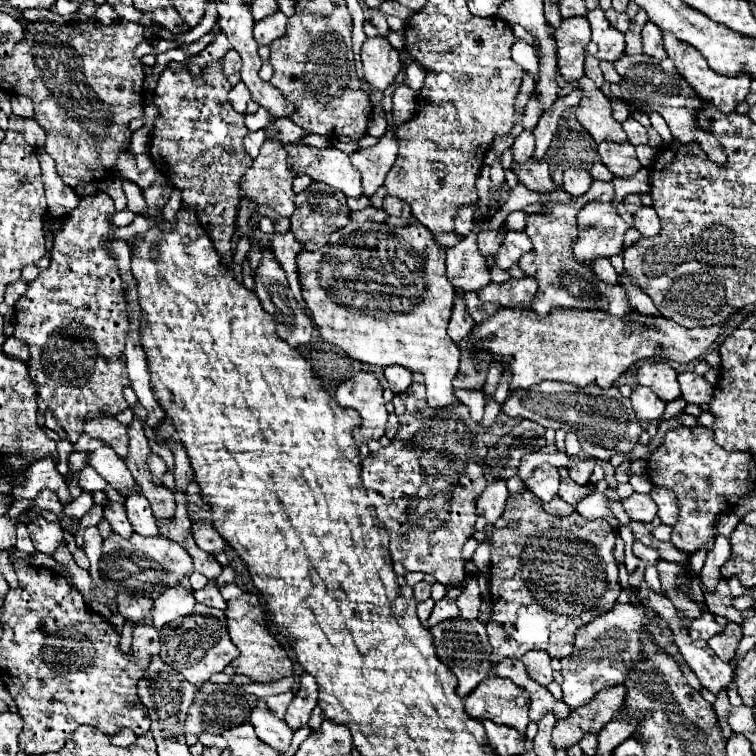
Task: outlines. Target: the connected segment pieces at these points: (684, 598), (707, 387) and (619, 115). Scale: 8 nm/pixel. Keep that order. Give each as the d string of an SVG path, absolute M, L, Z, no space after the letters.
M658 560L656 568L660 572L660 582L666 590L666 596L674 602L674 606L678 610L682 610L686 614L686 618L690 618L690 620L698 618L700 606L688 598L690 578L688 578L684 566L674 564L674 562L666 562L666 560Z
M680 372L678 382L682 388L682 398L690 404L708 404L710 396L714 392L714 386L694 372Z
M618 98L618 100L612 100L612 116L618 120L618 122L624 122L630 118L630 110L628 106L624 106L624 102Z

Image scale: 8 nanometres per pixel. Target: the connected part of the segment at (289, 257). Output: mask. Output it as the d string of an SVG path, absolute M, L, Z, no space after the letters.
M284 232L284 234L274 234L272 238L272 252L276 256L276 260L280 262L282 270L286 272L288 276L288 284L296 296L296 300L304 306L304 300L302 300L302 288L300 288L300 282L298 282L298 272L296 272L296 256L298 252L302 250L302 246L296 242L294 234L292 232Z

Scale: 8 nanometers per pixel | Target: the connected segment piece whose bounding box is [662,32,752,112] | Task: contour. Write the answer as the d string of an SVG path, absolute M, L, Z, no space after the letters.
M664 32L662 38L664 38L664 48L666 48L666 52L668 52L668 58L674 60L678 72L680 72L682 76L686 76L686 80L690 82L690 86L692 86L702 98L706 98L710 104L714 104L720 112L732 112L732 110L746 98L746 94L750 92L750 80L752 80L752 78L746 76L744 72L740 72L738 76L732 76L732 78L720 76L720 74L716 74L716 72L708 66L706 58L704 58L696 48L692 48L690 44L678 40L674 34L668 34L668 32Z

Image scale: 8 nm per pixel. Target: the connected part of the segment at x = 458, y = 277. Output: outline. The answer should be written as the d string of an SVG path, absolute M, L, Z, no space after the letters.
M474 232L462 238L456 246L446 248L446 276L456 292L482 290L492 282L486 258L482 258L478 250Z

